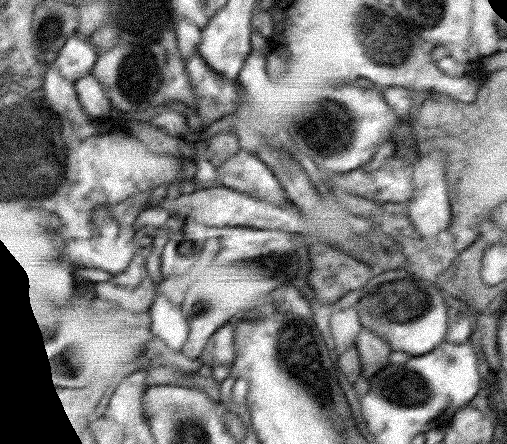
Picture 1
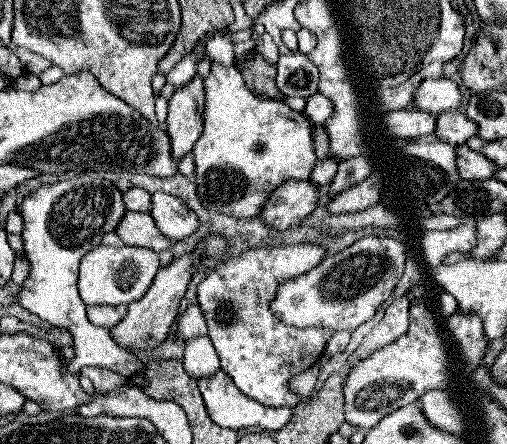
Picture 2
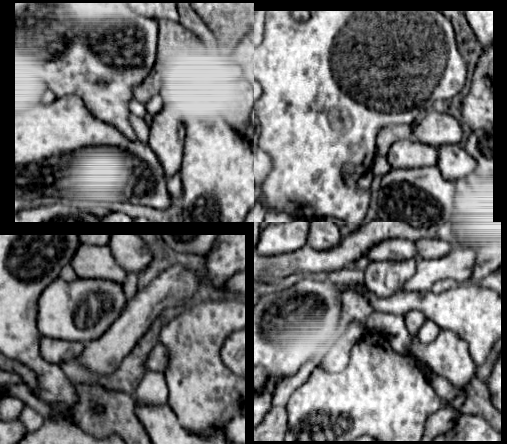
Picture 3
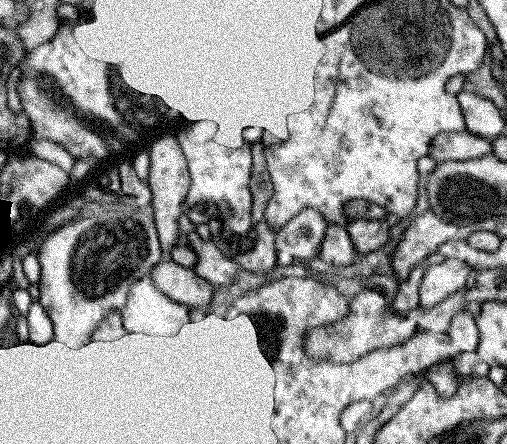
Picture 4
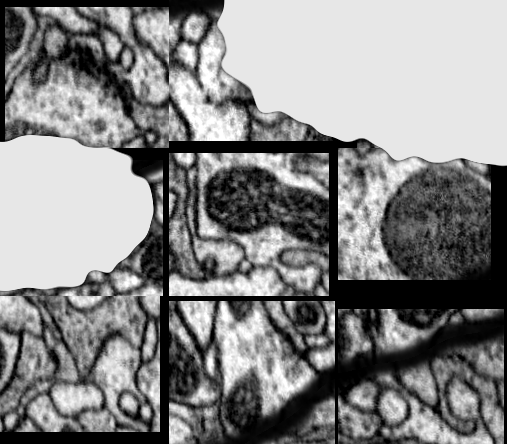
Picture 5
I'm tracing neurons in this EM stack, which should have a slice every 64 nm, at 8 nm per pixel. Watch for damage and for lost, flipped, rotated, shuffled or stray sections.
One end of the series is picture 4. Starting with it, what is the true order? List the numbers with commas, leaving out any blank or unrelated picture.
4, 2, 3, 5, 1

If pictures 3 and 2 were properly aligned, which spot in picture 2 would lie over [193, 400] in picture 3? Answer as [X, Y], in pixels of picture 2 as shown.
[244, 355]

